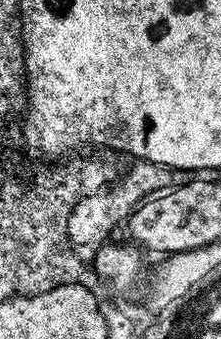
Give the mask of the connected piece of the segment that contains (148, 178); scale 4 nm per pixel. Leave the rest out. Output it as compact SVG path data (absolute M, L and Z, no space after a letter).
M136 159L128 173L94 195L80 199L68 219L67 235L71 244L92 243L94 247L105 244L120 223L125 224L142 201L150 196L179 189L200 179L197 169L168 168L149 159Z

